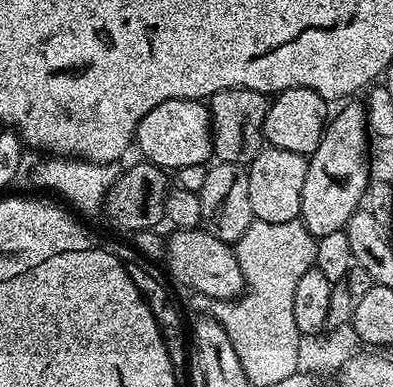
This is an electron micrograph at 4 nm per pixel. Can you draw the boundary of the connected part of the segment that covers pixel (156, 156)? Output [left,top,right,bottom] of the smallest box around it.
[135,99,213,169]

